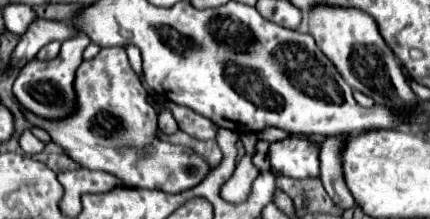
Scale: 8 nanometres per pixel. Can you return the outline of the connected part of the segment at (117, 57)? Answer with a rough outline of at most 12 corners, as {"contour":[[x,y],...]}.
{"contour":[[124,48],[76,70],[78,110],[26,112],[132,188],[182,192],[210,166],[162,142]]}

